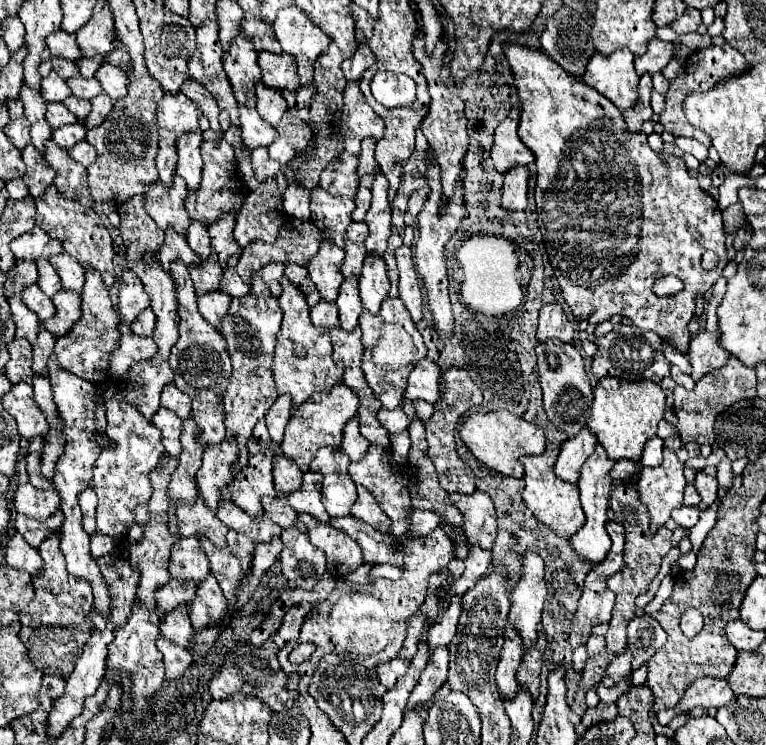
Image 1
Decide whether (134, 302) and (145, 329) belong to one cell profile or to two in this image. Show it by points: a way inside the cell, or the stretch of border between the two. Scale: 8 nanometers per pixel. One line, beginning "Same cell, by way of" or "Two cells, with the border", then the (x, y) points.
Two cells, with the border (129, 325), (134, 322), (134, 319), (136, 319), (136, 317), (142, 311), (144, 311), (144, 309), (147, 309), (150, 306)

